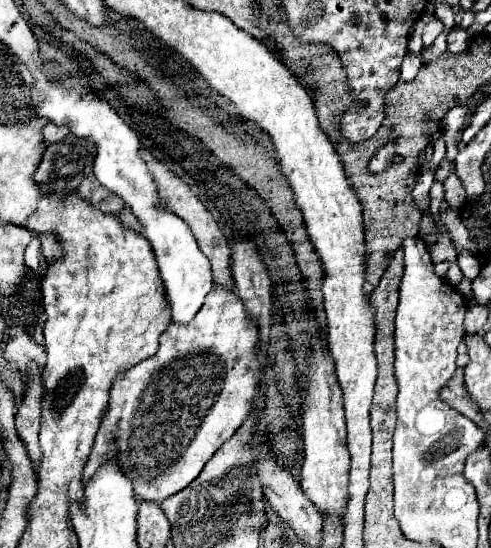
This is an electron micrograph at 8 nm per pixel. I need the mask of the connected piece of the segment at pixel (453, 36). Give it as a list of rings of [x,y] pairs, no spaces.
[[[454,24],[454,28],[448,32],[448,50],[454,54],[460,54],[468,48],[470,42],[470,34],[466,28],[462,28],[460,24]]]

